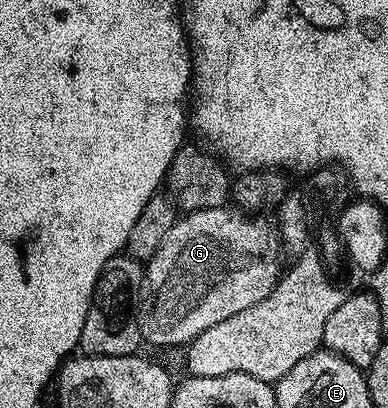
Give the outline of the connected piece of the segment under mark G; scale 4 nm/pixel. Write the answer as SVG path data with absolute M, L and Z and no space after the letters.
M227 206L188 212L174 223L172 230L168 230L168 238L160 242L160 250L156 250L154 257L144 264L138 325L147 345L155 344L158 348L189 345L190 341L204 334L204 330L216 326L216 322L224 322L224 318L232 318L232 314L240 314L272 294L280 279L280 232L262 216L265 215L243 214Z

